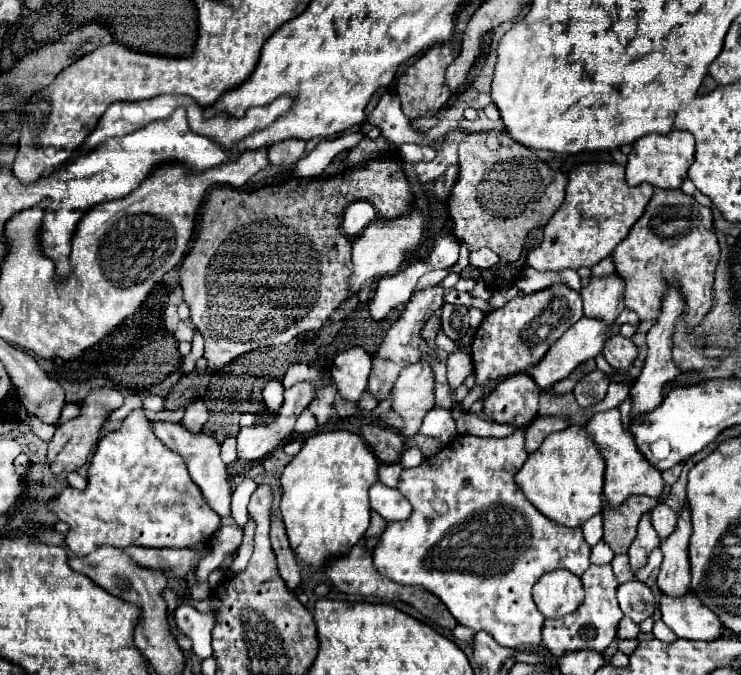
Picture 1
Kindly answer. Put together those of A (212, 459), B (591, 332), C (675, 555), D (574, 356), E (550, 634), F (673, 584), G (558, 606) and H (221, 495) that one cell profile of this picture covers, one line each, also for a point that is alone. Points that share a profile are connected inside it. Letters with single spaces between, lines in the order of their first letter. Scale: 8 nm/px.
A H
B D
C F
E
G

